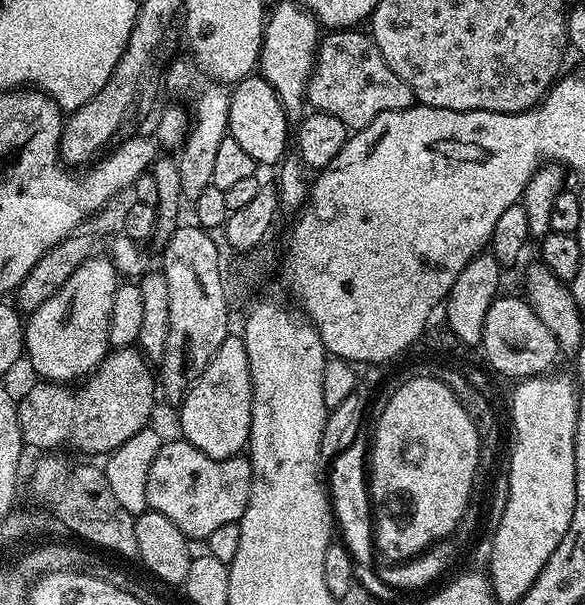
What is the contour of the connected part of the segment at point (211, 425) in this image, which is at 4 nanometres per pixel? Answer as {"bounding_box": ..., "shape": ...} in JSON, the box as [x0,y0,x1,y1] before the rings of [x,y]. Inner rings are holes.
{"bounding_box":[179,336,253,458],"shape":[[[230,336],[223,340],[223,344],[219,344],[207,368],[203,368],[201,375],[192,382],[179,403],[180,437],[212,458],[238,457],[249,445],[252,407],[253,385],[245,339]]]}

